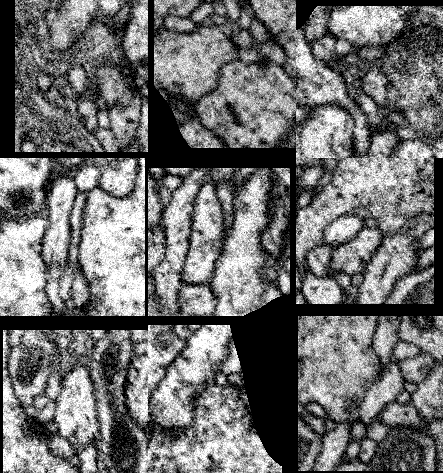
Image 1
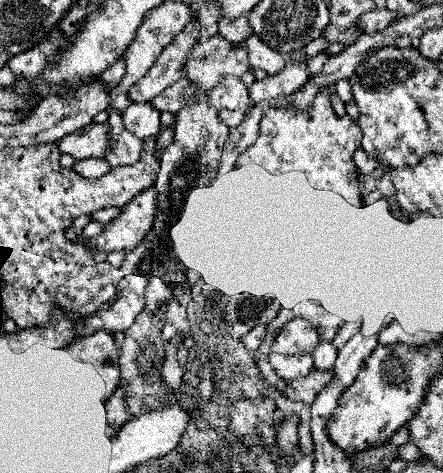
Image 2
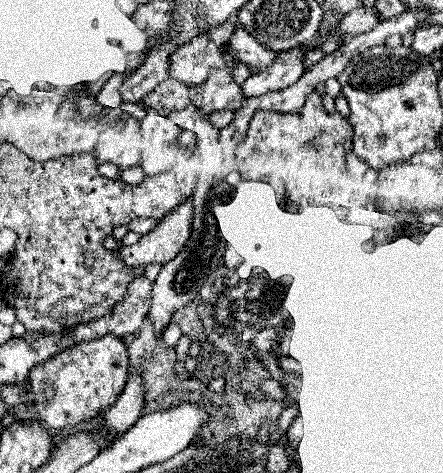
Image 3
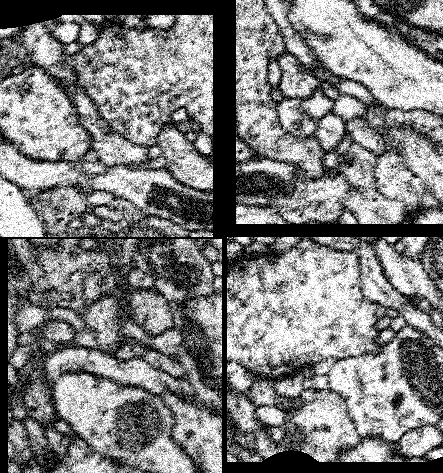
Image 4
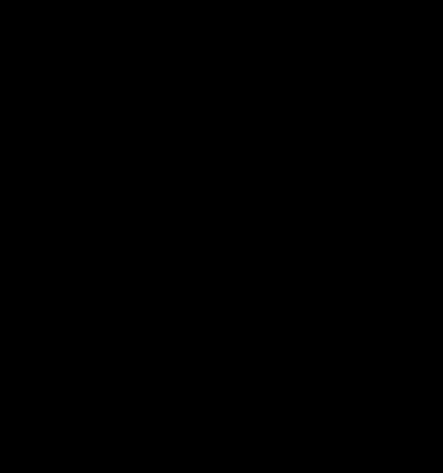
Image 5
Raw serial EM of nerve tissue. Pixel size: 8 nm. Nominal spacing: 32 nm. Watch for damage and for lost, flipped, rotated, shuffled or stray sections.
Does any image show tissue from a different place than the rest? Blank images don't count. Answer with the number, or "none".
none

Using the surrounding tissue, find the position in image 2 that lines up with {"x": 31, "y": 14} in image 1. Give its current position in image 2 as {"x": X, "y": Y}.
{"x": 185, "y": 458}

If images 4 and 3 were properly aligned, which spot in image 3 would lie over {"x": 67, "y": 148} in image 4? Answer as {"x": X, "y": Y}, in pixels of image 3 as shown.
{"x": 114, "y": 360}

